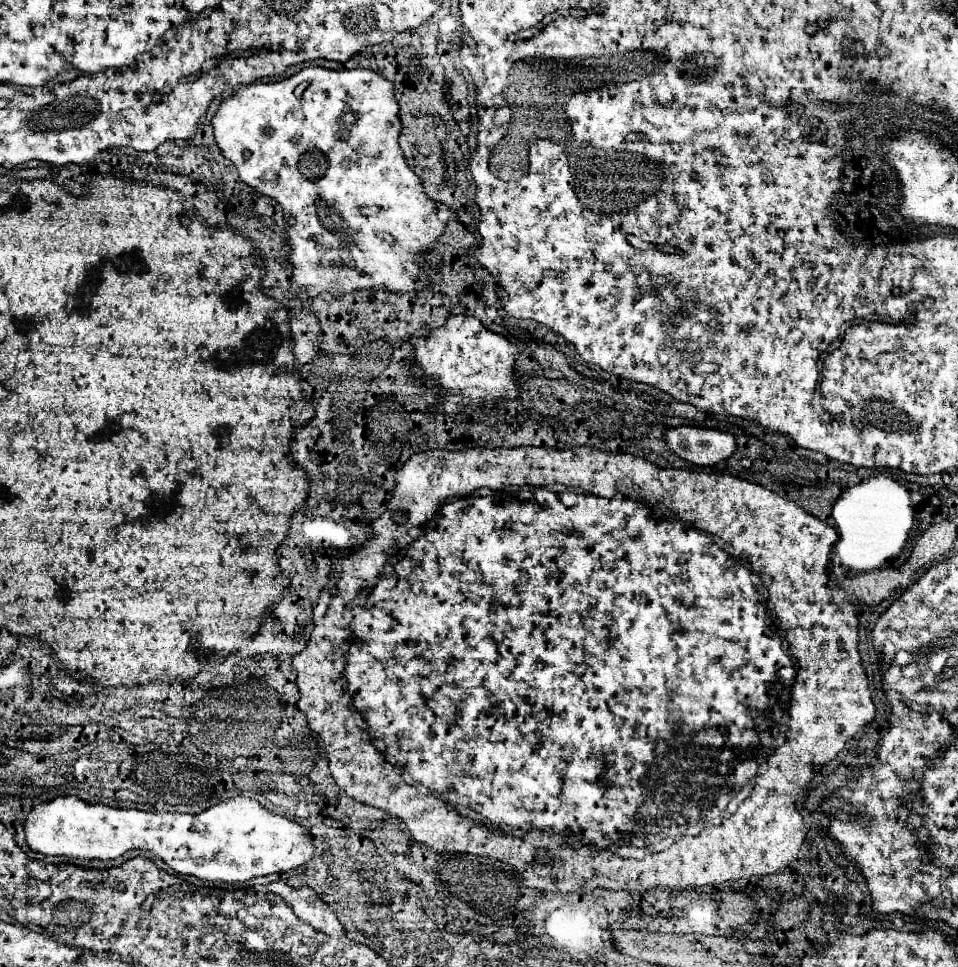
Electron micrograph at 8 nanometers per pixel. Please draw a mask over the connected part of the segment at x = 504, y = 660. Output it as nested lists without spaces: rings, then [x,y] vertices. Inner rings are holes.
[[[522,446],[522,448],[494,448],[494,450],[488,450],[488,448],[482,448],[482,450],[478,450],[478,448],[472,448],[472,450],[460,450],[460,452],[450,452],[450,450],[428,450],[428,452],[418,452],[418,454],[414,454],[414,456],[412,456],[412,458],[410,458],[410,460],[408,460],[408,462],[406,462],[406,464],[404,464],[404,466],[402,466],[402,468],[400,468],[400,470],[398,470],[398,472],[396,472],[396,488],[394,488],[394,492],[392,492],[392,498],[390,498],[390,502],[388,502],[388,508],[386,508],[386,512],[384,512],[384,514],[382,514],[382,516],[380,516],[380,518],[378,518],[378,520],[374,520],[374,522],[372,522],[372,528],[374,528],[374,540],[372,540],[372,542],[366,542],[366,544],[364,544],[364,546],[360,546],[360,548],[356,548],[356,552],[354,552],[354,554],[352,554],[352,556],[348,556],[348,558],[344,558],[344,560],[336,560],[336,562],[332,562],[332,566],[334,566],[334,570],[332,570],[332,576],[330,576],[330,582],[328,582],[328,586],[326,586],[326,588],[324,588],[324,590],[322,590],[322,594],[320,594],[320,600],[318,600],[318,606],[316,606],[316,608],[314,608],[314,630],[312,630],[312,636],[310,636],[310,644],[308,644],[308,646],[306,646],[306,650],[304,650],[304,652],[300,652],[300,654],[296,654],[296,656],[294,656],[294,658],[292,658],[292,666],[294,666],[294,668],[296,668],[296,672],[298,672],[298,678],[296,678],[296,686],[298,686],[298,690],[300,690],[300,700],[298,700],[298,708],[300,708],[300,710],[302,710],[302,712],[304,712],[304,714],[306,714],[306,716],[308,716],[308,726],[310,726],[310,728],[312,728],[312,730],[314,730],[314,732],[318,732],[318,736],[320,736],[320,738],[322,738],[322,740],[324,740],[324,744],[326,744],[326,752],[328,752],[328,762],[330,762],[330,774],[332,774],[332,776],[334,776],[334,780],[336,780],[336,784],[338,784],[338,786],[340,786],[340,788],[342,788],[342,790],[344,790],[344,792],[346,792],[346,794],[348,794],[348,796],[352,796],[352,798],[354,798],[354,800],[358,800],[358,802],[364,802],[364,804],[368,804],[368,806],[376,806],[376,808],[382,808],[382,810],[386,810],[386,812],[388,812],[388,814],[392,814],[392,816],[396,816],[396,818],[400,818],[400,820],[402,820],[402,822],[406,822],[406,826],[408,826],[408,830],[410,830],[410,834],[412,834],[412,838],[414,838],[414,840],[416,840],[416,842],[422,842],[422,844],[426,844],[426,846],[430,846],[430,848],[434,848],[434,850],[436,850],[436,852],[468,852],[468,854],[478,854],[478,856],[488,856],[488,858],[496,858],[496,860],[504,860],[504,862],[508,862],[508,864],[510,864],[510,866],[514,866],[514,868],[516,868],[516,870],[518,870],[518,872],[520,872],[520,874],[522,874],[522,876],[524,876],[524,880],[526,880],[526,886],[530,886],[530,888],[536,888],[536,890],[548,890],[548,892],[572,892],[572,890],[576,890],[576,888],[578,888],[578,886],[594,886],[594,884],[596,884],[596,886],[604,886],[604,888],[608,888],[608,890],[628,890],[628,892],[640,892],[640,890],[650,890],[650,888],[692,888],[692,886],[706,886],[706,884],[712,884],[712,886],[716,886],[716,884],[722,884],[722,882],[726,882],[726,880],[751,880],[751,879],[752,879],[752,878],[756,878],[756,877],[759,877],[759,878],[760,878],[760,876],[768,876],[768,874],[776,874],[776,870],[780,870],[780,868],[782,868],[782,866],[788,866],[788,862],[790,862],[790,860],[792,860],[792,858],[794,858],[794,856],[796,856],[796,854],[798,854],[798,852],[799,852],[799,850],[800,850],[800,846],[801,846],[801,848],[802,848],[802,846],[804,846],[804,844],[806,844],[806,840],[808,840],[808,833],[807,833],[807,835],[806,835],[806,832],[810,832],[810,830],[809,830],[809,831],[808,831],[808,830],[806,830],[806,826],[804,826],[804,824],[806,824],[806,822],[802,822],[802,816],[800,816],[800,814],[798,814],[798,810],[796,810],[796,804],[794,804],[794,802],[796,802],[796,798],[798,798],[798,794],[800,794],[800,790],[802,790],[802,788],[804,788],[804,786],[806,786],[806,784],[808,784],[808,782],[810,782],[810,778],[812,778],[812,776],[814,776],[814,772],[816,772],[816,768],[820,768],[820,766],[824,766],[824,764],[828,764],[828,762],[830,762],[830,760],[832,760],[832,758],[836,758],[836,754],[838,754],[838,752],[840,752],[840,750],[842,750],[842,748],[844,748],[844,744],[846,744],[846,742],[848,742],[848,740],[850,740],[850,738],[852,738],[852,736],[854,736],[854,734],[856,734],[856,732],[858,732],[858,730],[860,730],[860,728],[862,728],[862,724],[868,724],[868,722],[870,722],[870,720],[872,720],[872,718],[874,718],[874,714],[876,714],[876,708],[874,708],[874,702],[872,702],[872,694],[870,694],[870,690],[868,690],[868,680],[866,680],[866,674],[864,674],[864,668],[862,668],[862,664],[860,664],[860,662],[858,662],[858,660],[860,660],[860,632],[858,632],[858,628],[860,628],[860,618],[862,618],[862,622],[866,622],[866,630],[870,630],[870,640],[872,640],[872,635],[871,635],[871,632],[872,632],[872,629],[873,629],[873,627],[874,627],[874,624],[875,624],[875,622],[876,622],[876,621],[877,621],[877,619],[878,619],[878,618],[879,618],[879,616],[880,616],[880,614],[882,614],[882,613],[883,613],[883,612],[884,612],[884,611],[885,611],[885,610],[886,610],[886,609],[887,609],[887,608],[888,608],[888,607],[889,607],[889,606],[890,606],[890,602],[889,602],[889,601],[888,601],[888,600],[884,600],[884,601],[882,601],[882,603],[881,603],[881,604],[880,604],[880,605],[878,605],[878,606],[875,606],[875,607],[870,607],[870,606],[854,606],[854,604],[850,604],[850,602],[846,602],[846,594],[844,594],[844,592],[842,592],[842,590],[840,590],[840,588],[832,588],[832,586],[830,586],[830,580],[828,580],[828,560],[830,560],[830,548],[832,548],[832,544],[834,544],[834,542],[836,542],[836,540],[838,540],[838,534],[836,534],[836,530],[834,530],[834,528],[832,528],[832,526],[828,526],[828,524],[826,524],[826,522],[822,522],[822,520],[818,520],[818,518],[814,518],[814,516],[812,516],[812,514],[808,514],[808,512],[804,512],[804,510],[802,510],[802,508],[800,508],[800,506],[796,506],[796,504],[794,504],[794,502],[792,502],[792,500],[788,500],[788,498],[784,498],[784,496],[780,496],[780,494],[776,494],[776,492],[770,492],[770,490],[768,490],[768,488],[764,488],[764,486],[760,486],[760,484],[754,484],[754,482],[748,482],[748,480],[742,480],[742,478],[736,478],[736,476],[728,476],[728,474],[714,474],[714,472],[710,472],[710,474],[704,474],[704,472],[690,472],[690,470],[664,470],[664,468],[658,468],[658,466],[656,466],[656,464],[652,464],[652,462],[648,462],[648,460],[644,460],[644,458],[636,458],[636,456],[632,456],[632,454],[608,454],[608,452],[600,452],[600,450],[590,450],[590,448],[574,448],[574,450],[554,450],[554,448],[532,448],[532,446]],[[524,484],[528,484],[528,486],[534,486],[534,488],[536,488],[536,490],[518,490],[518,492],[494,492],[494,494],[490,494],[490,496],[470,496],[470,498],[460,498],[460,500],[456,500],[456,502],[450,502],[450,504],[446,504],[446,500],[448,500],[448,498],[458,498],[458,496],[468,496],[468,494],[470,494],[470,492],[474,492],[474,490],[476,490],[476,488],[484,488],[484,486],[486,486],[486,488],[510,488],[510,486],[524,486]],[[555,484],[562,484],[562,486],[566,486],[566,488],[580,488],[580,490],[582,490],[582,492],[586,492],[586,494],[580,494],[580,492],[562,492],[562,494],[554,494],[554,492],[555,492]],[[656,504],[660,504],[660,506],[662,506],[662,508],[666,508],[666,510],[668,510],[668,512],[660,512],[660,510],[656,510],[656,508],[650,508],[650,507],[653,507],[653,506],[654,506],[654,505],[656,505]],[[438,508],[442,508],[442,514],[438,514],[438,516],[436,516],[436,518],[434,518],[434,520],[432,520],[432,522],[430,522],[430,524],[428,524],[428,532],[426,532],[426,528],[424,528],[424,526],[426,526],[426,520],[430,520],[430,516],[434,516],[434,512],[438,512]],[[672,514],[674,514],[674,516],[676,516],[676,520],[664,520],[664,518],[658,518],[658,516],[672,516]],[[402,548],[406,548],[406,558],[402,558],[402,560],[400,560],[400,562],[398,562],[398,564],[396,564],[396,572],[394,572],[394,574],[392,574],[392,576],[386,576],[386,572],[390,572],[390,564],[394,564],[394,556],[398,556],[398,552],[402,552]],[[760,576],[762,576],[762,582],[763,582],[763,583],[764,583],[764,586],[762,586],[762,587],[764,587],[764,589],[763,589],[763,590],[762,590],[762,588],[761,588],[761,590],[759,590],[759,591],[760,591],[760,593],[761,593],[761,595],[762,595],[762,596],[764,596],[764,598],[766,598],[766,602],[767,602],[767,608],[766,608],[766,604],[764,604],[764,602],[762,602],[762,596],[760,596],[760,594],[758,594],[758,588],[756,588],[756,586],[758,586],[758,584],[760,584]],[[568,584],[578,584],[578,586],[574,586],[574,588],[576,588],[576,590],[574,590],[574,592],[578,592],[578,594],[582,594],[582,596],[578,596],[578,606],[574,606],[574,604],[572,604],[572,606],[566,606],[566,608],[564,608],[564,600],[562,600],[562,596],[564,596],[564,594],[562,594],[562,590],[564,590],[564,592],[566,592],[566,586],[568,586]],[[357,605],[359,605],[359,606],[362,606],[362,608],[356,608],[356,610],[354,610],[354,620],[352,620],[352,624],[350,624],[350,609],[352,609],[352,608],[353,608],[353,607],[354,607],[354,606],[357,606]],[[346,624],[350,624],[350,630],[352,630],[352,646],[350,646],[350,632],[346,632]],[[780,635],[781,635],[781,636],[783,636],[783,638],[786,638],[786,640],[788,640],[788,644],[790,644],[790,652],[792,652],[792,656],[794,656],[794,658],[796,658],[796,662],[798,662],[798,672],[796,672],[796,666],[794,666],[794,660],[792,660],[792,656],[788,656],[788,654],[786,654],[786,652],[784,652],[784,650],[782,650],[782,638],[780,638]],[[350,694],[352,694],[352,698],[354,698],[354,706],[356,706],[356,708],[358,708],[358,710],[360,710],[360,712],[362,712],[362,714],[364,714],[364,718],[366,718],[366,722],[368,722],[368,730],[362,730],[362,728],[358,728],[358,724],[356,724],[356,722],[354,722],[354,712],[352,712],[352,710],[350,710],[350,702],[352,702],[352,698],[350,698]],[[748,730],[756,730],[756,736],[750,736],[750,734],[748,734]],[[370,736],[372,736],[372,738],[374,738],[374,736],[376,736],[376,738],[380,738],[380,740],[384,740],[384,742],[386,742],[386,754],[390,754],[390,756],[394,756],[394,758],[396,758],[396,762],[398,762],[398,764],[400,764],[400,766],[404,766],[404,770],[406,770],[406,772],[408,772],[408,774],[410,774],[410,776],[412,776],[412,780],[414,780],[414,782],[418,782],[418,784],[422,784],[422,786],[426,786],[426,788],[428,788],[428,790],[432,790],[432,792],[438,792],[438,794],[440,794],[440,796],[442,796],[442,798],[444,798],[444,800],[446,800],[446,802],[450,802],[450,804],[452,804],[452,806],[468,806],[468,808],[472,808],[472,810],[474,810],[474,812],[478,812],[478,814],[482,814],[482,818],[484,818],[484,822],[490,822],[490,826],[492,826],[492,828],[498,828],[498,830],[500,830],[500,832],[514,832],[514,830],[524,830],[524,832],[528,832],[528,830],[534,830],[534,828],[538,828],[538,830],[550,830],[550,832],[538,832],[538,830],[534,830],[534,832],[528,832],[528,834],[526,834],[526,836],[522,836],[522,838],[516,838],[516,836],[510,836],[510,834],[500,834],[500,832],[490,832],[490,830],[488,830],[488,828],[486,828],[486,824],[482,824],[482,822],[474,822],[474,820],[470,820],[470,818],[468,818],[468,816],[462,816],[462,814],[458,814],[458,812],[456,812],[456,810],[454,810],[454,808],[450,808],[450,806],[448,806],[448,804],[446,804],[446,802],[442,802],[442,800],[438,800],[438,798],[434,798],[434,796],[432,796],[432,794],[426,794],[426,796],[422,796],[422,794],[418,794],[418,790],[416,790],[416,788],[414,788],[414,786],[410,786],[410,784],[406,784],[406,782],[404,782],[404,778],[402,778],[402,774],[404,774],[404,772],[402,772],[402,768],[400,768],[400,766],[396,766],[396,764],[390,764],[390,762],[388,762],[388,760],[386,760],[386,754],[382,754],[382,752],[378,752],[378,750],[376,750],[376,746],[374,746],[374,744],[372,744],[372,740],[370,740]],[[740,792],[750,792],[750,796],[748,796],[748,798],[746,798],[746,800],[744,800],[744,802],[742,802],[742,804],[740,804],[740,800],[742,800],[742,798],[740,798]],[[554,832],[556,832],[556,834],[576,834],[576,836],[582,836],[582,838],[586,838],[586,842],[588,842],[588,844],[590,844],[590,846],[596,846],[596,848],[618,848],[618,846],[624,846],[624,844],[626,844],[626,846],[644,846],[644,847],[642,847],[642,848],[641,848],[641,859],[642,859],[642,860],[641,860],[641,859],[637,859],[637,860],[634,860],[634,858],[622,858],[622,856],[620,856],[620,854],[614,854],[614,852],[610,852],[610,850],[592,850],[592,848],[588,848],[588,846],[582,846],[582,848],[578,848],[578,850],[576,850],[576,848],[572,848],[572,846],[568,846],[568,844],[566,844],[566,842],[562,842],[562,838],[560,838],[560,836],[554,836]]]

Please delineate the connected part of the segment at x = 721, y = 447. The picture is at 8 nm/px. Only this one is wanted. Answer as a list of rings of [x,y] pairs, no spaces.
[[[680,426],[666,432],[670,450],[696,466],[714,466],[726,460],[736,450],[736,438],[730,432],[714,428]]]

